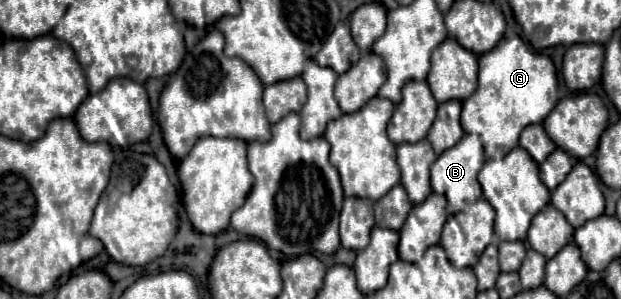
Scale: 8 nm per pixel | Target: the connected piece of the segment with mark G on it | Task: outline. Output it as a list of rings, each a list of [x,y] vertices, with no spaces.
[[[520,37],[502,39],[498,47],[480,55],[480,73],[476,93],[462,103],[462,129],[464,133],[474,133],[482,139],[488,159],[502,159],[508,151],[518,145],[518,135],[526,125],[542,123],[546,115],[554,109],[558,101],[558,76],[556,67],[550,57],[536,57]]]

